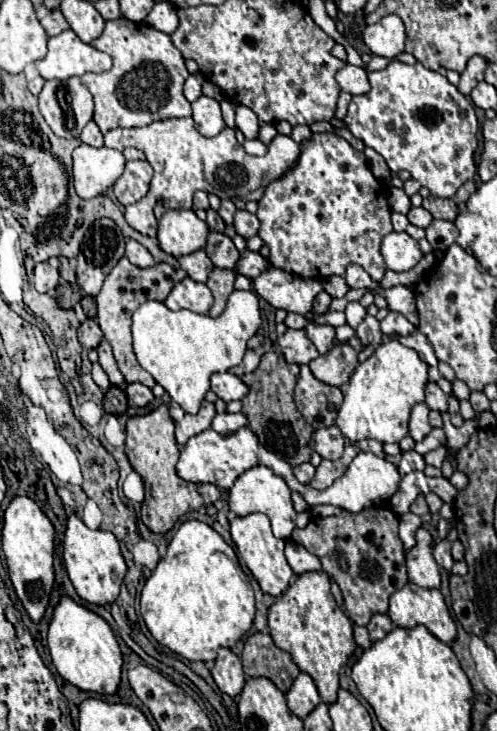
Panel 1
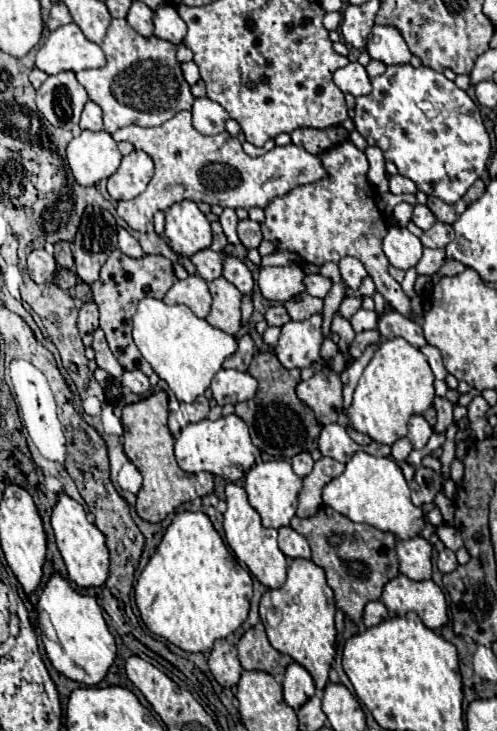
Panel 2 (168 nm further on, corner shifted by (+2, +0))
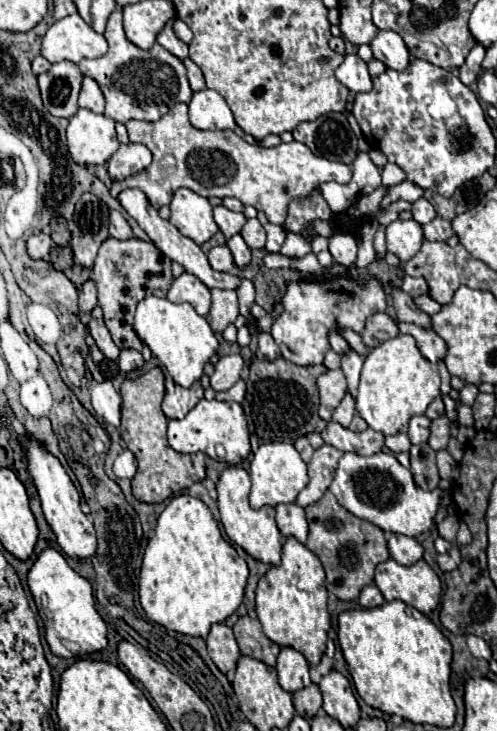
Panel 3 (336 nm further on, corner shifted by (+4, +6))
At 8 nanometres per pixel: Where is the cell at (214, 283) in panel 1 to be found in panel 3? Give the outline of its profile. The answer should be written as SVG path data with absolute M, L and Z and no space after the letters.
M212 290L212 308L206 316L210 328L216 334L222 334L222 330L232 324L238 316L238 296L234 290Z

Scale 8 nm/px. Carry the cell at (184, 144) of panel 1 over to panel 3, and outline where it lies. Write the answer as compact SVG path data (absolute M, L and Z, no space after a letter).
M174 104L170 112L156 122L130 120L126 128L132 144L144 144L152 152L152 164L140 170L136 176L116 182L110 192L116 196L120 190L124 190L124 186L140 188L146 192L154 208L168 206L178 188L190 188L206 198L234 196L240 202L262 210L272 224L284 226L290 200L308 198L320 188L320 184L330 180L340 184L348 184L352 180L352 170L348 164L314 156L308 146L296 140L290 144L282 142L276 148L264 148L250 146L232 130L198 130L188 122L186 104Z

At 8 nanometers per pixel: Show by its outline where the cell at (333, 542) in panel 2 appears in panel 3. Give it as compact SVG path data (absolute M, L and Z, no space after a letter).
M326 492L318 502L306 508L310 524L306 546L320 558L326 572L326 588L340 600L356 600L360 590L374 580L374 568L388 560L388 546L384 532L362 518L356 518L338 504L332 492Z

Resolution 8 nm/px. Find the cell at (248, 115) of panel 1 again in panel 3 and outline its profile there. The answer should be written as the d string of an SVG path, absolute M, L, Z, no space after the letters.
M200 90L190 100L190 124L200 130L234 130L236 122L226 100L214 90Z

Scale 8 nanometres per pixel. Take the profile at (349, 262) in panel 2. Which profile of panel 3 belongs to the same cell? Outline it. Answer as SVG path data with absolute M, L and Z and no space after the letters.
M336 230L330 236L330 254L334 256L334 262L342 266L352 266L356 262L356 236L346 230Z

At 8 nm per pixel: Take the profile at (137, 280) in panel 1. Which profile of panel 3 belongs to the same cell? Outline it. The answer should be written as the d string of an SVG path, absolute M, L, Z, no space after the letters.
M108 238L98 250L98 258L92 268L92 280L98 288L98 304L104 310L104 322L118 348L142 350L142 340L134 332L134 312L138 300L146 296L166 296L172 284L170 258L166 258L152 242L130 238L116 240Z

